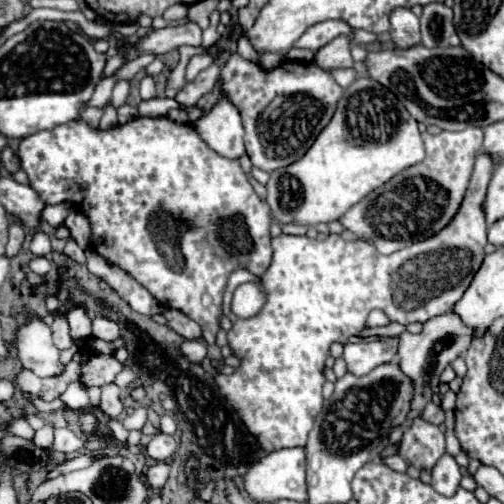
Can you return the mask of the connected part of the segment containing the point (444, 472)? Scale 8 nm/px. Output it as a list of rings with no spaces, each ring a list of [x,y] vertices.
[[[443,454],[439,458],[439,462],[433,466],[431,472],[431,486],[443,494],[443,496],[451,496],[451,492],[455,492],[455,488],[459,488],[461,482],[461,468],[455,462],[455,458],[451,454]]]

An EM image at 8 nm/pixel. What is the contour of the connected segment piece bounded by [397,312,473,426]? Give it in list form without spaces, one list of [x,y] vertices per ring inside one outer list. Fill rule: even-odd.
[[[447,312],[443,316],[435,316],[435,318],[427,320],[423,324],[421,334],[403,332],[403,334],[399,334],[397,340],[399,340],[399,366],[403,368],[403,374],[407,374],[407,376],[411,376],[411,380],[415,380],[415,400],[411,402],[411,416],[405,422],[405,426],[409,426],[411,420],[421,414],[423,404],[427,404],[431,400],[431,386],[439,384],[441,372],[461,352],[465,352],[469,348],[473,336],[471,336],[471,332],[467,332],[467,328],[463,328],[463,324],[459,324],[459,316],[455,316],[453,312]]]

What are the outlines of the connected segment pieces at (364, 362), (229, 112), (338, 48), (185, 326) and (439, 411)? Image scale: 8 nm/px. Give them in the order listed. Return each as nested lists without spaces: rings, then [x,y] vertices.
[[[369,340],[359,344],[345,344],[343,360],[347,362],[347,370],[355,376],[365,376],[373,368],[385,362],[393,362],[397,358],[397,340]]]
[[[227,96],[219,98],[205,118],[195,122],[195,128],[203,140],[223,156],[239,158],[245,152],[243,118],[239,108]]]
[[[337,36],[335,40],[331,40],[329,44],[325,44],[323,48],[315,52],[313,64],[325,72],[339,70],[339,68],[351,68],[353,58],[349,54],[349,48],[351,48],[349,36]]]
[[[167,308],[167,310],[163,310],[163,316],[167,318],[169,328],[171,328],[173,332],[177,332],[181,338],[185,338],[185,340],[197,340],[197,338],[201,338],[201,328],[199,328],[199,324],[193,322],[191,318],[187,318],[183,312]]]
[[[429,402],[429,404],[425,406],[425,410],[423,410],[421,416],[423,416],[423,420],[427,420],[427,422],[431,422],[431,424],[441,424],[441,422],[445,420],[443,408],[437,406],[435,402]]]

